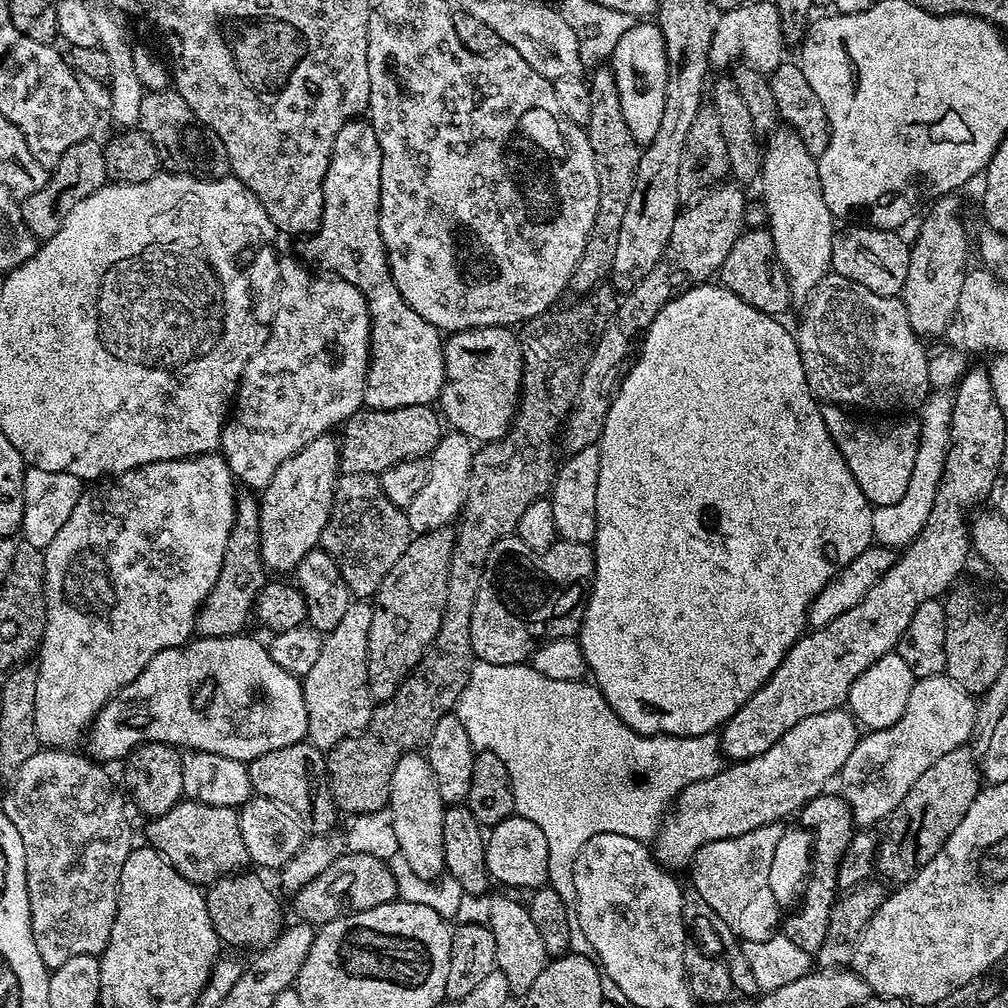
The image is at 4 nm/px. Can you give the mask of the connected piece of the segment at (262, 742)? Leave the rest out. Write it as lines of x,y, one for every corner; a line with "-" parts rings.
248,635
200,636
199,638
189,640
182,648
167,648
158,654
154,654
154,658
150,658
146,670
142,670
142,674
138,674
138,678
134,678
134,682
122,686
122,690
118,690
116,695
111,696
106,702
106,706
102,706
99,714
92,719
92,723
86,732
86,744
88,740
87,755
100,762
107,762
106,760
117,760
117,762
120,762
140,744
170,744
172,747
181,750
222,754
226,758
247,762
258,758
262,754
270,754
270,750
282,750
282,746
301,743
308,735
306,698
304,697
304,686
301,677
292,676
286,670
282,670
277,662
274,662
271,654
269,654
269,645
264,640
263,642
255,640
254,637

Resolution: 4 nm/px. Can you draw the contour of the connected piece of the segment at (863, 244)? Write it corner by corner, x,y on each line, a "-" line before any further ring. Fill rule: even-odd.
860,222
857,228
844,228
832,237
832,267
842,278
874,290
874,294
900,296
906,286
906,273
910,271
909,241
900,237
899,231
891,228
873,228

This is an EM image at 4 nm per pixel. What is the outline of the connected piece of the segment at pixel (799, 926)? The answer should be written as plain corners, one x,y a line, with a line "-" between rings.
821,794
809,800
798,813
799,827
807,829
812,836
812,865
804,881
804,891
798,897
798,903
783,917
782,934
790,938
802,950
815,953
826,938
826,926
830,926
830,910
838,899
838,868
842,854
850,846
854,831
852,811
843,796
839,794

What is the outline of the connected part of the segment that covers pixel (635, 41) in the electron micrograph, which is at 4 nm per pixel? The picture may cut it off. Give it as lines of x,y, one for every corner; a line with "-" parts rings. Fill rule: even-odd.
632,22
625,32
621,31
617,45
610,57
610,67
618,82
618,98
622,101
622,114
626,117
626,126
637,144
649,144
658,134
658,125
662,123
662,102
666,102
666,42
662,30
656,22

